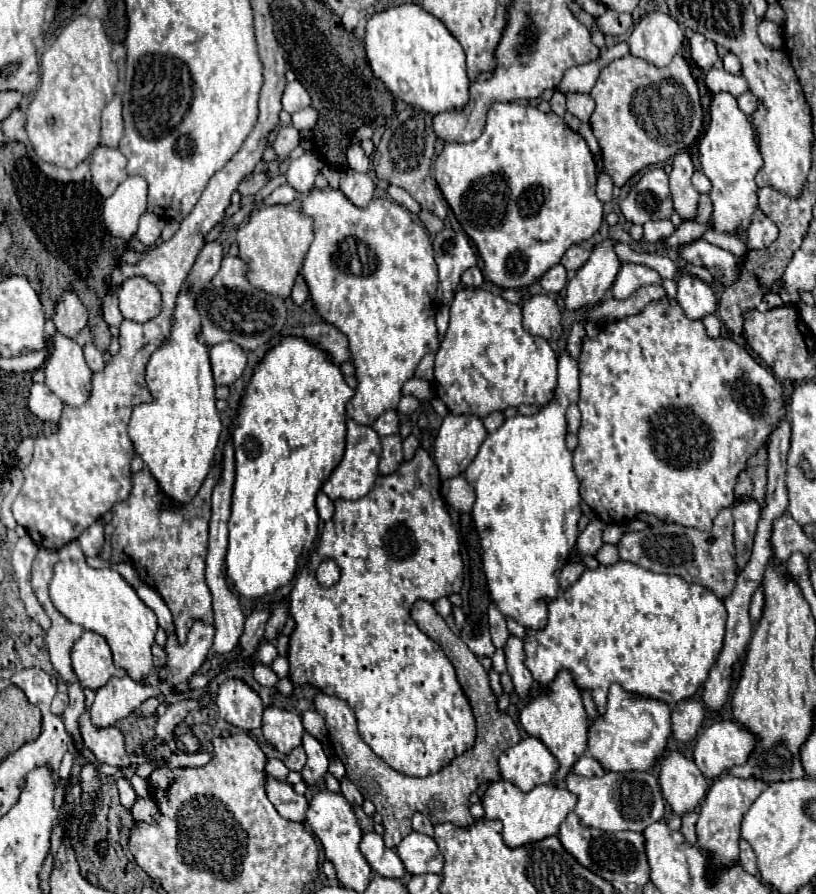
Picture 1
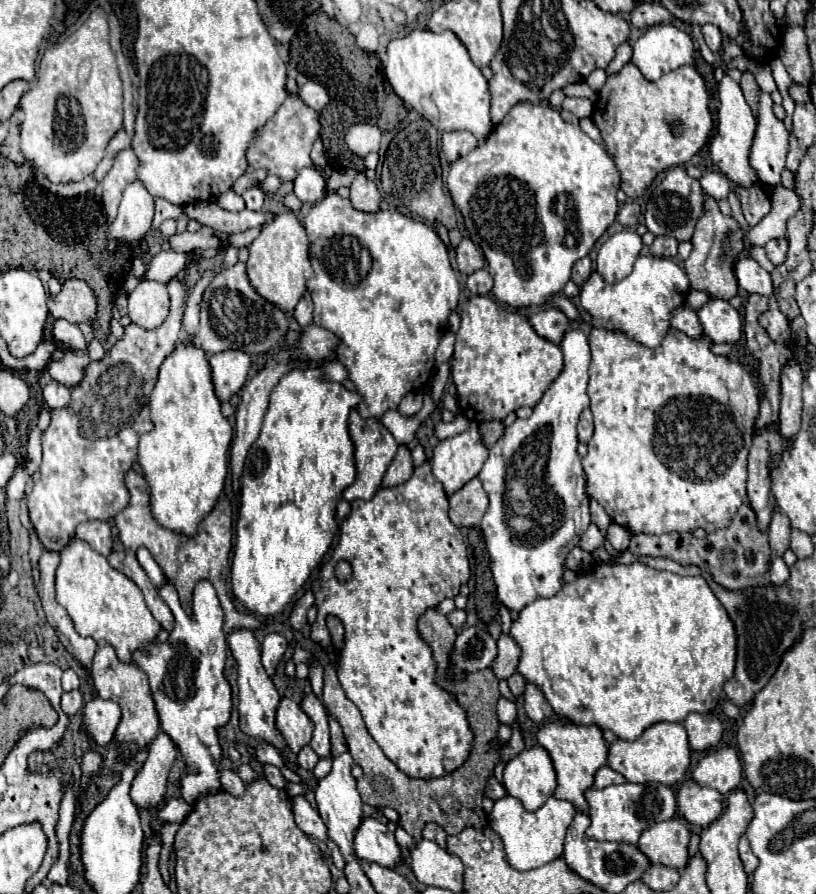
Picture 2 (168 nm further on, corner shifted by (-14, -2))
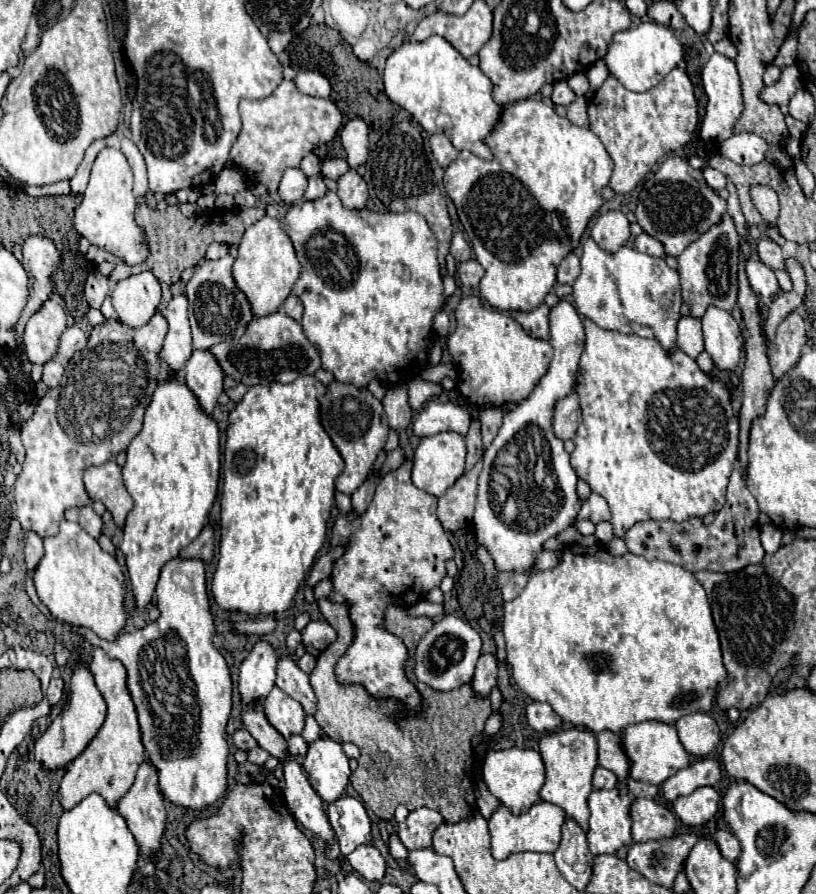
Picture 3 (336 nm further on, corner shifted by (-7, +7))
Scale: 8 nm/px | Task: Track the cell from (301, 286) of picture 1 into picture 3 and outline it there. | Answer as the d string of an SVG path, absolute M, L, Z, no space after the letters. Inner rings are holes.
M289 295L289 297L287 297L287 301L285 301L285 305L283 305L283 311L285 311L291 319L301 321L301 315L303 315L303 305L301 305L301 301L299 301L295 295Z

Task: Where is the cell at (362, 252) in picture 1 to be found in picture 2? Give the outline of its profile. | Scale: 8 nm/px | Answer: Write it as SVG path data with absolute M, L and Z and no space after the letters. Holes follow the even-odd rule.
M326 192L326 196L310 208L310 212L304 218L304 228L306 228L308 238L310 238L310 262L312 262L312 268L314 268L314 278L310 278L308 284L306 284L310 294L312 294L312 302L314 302L314 322L320 324L322 328L334 332L340 338L340 346L338 346L336 354L338 354L338 360L342 364L346 364L346 368L350 372L350 380L356 384L358 392L362 394L362 402L358 404L360 416L380 420L380 416L384 416L386 410L398 408L400 400L408 392L422 390L434 374L434 368L436 368L434 352L438 348L440 338L444 336L444 332L448 328L448 316L450 316L452 310L456 310L458 296L460 296L460 286L458 286L456 274L450 266L448 250L446 250L444 242L440 240L434 226L430 226L422 220L416 220L412 216L406 216L398 210L378 210L378 212L372 212L372 214L370 212L360 212L352 206L352 202L348 198L340 198L336 192Z

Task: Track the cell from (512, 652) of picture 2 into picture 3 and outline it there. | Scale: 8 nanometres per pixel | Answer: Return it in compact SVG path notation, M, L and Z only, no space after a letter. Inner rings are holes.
M481 655L469 685L477 697L489 697L495 683L497 683L497 661L493 655Z

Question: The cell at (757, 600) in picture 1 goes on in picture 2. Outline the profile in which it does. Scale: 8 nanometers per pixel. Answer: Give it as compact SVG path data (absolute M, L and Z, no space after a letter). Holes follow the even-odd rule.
M776 558L770 566L770 584L772 586L784 586L786 580L788 580L790 572L788 572L788 566L784 564L782 558Z

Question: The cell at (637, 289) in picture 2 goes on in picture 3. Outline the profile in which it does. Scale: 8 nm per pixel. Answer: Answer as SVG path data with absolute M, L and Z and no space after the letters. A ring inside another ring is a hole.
M589 237L583 243L581 275L573 283L575 307L603 329L657 339L665 353L677 347L677 321L681 319L681 285L679 273L669 269L665 259L639 253L625 245L617 253L597 247Z

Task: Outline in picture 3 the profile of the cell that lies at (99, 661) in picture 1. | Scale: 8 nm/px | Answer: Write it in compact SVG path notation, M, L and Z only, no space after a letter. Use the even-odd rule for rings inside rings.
M99 647L95 649L89 667L95 677L97 689L101 691L107 703L107 719L99 729L99 733L95 735L95 739L89 743L89 747L67 767L63 775L63 781L57 789L57 799L63 811L73 809L81 799L85 799L91 793L99 793L105 799L105 803L109 803L109 807L117 807L119 799L133 785L139 765L145 761L145 749L141 743L137 711L125 685L125 679L127 679L125 667L119 661L109 659L107 653Z

